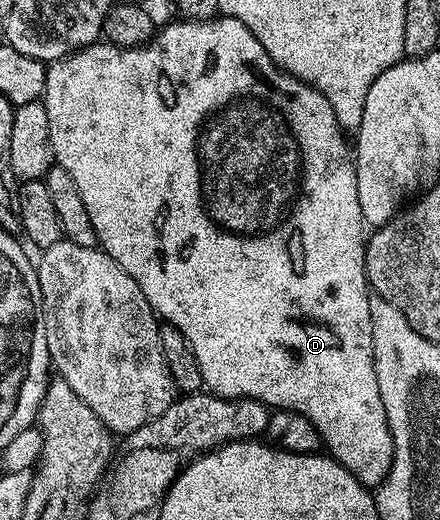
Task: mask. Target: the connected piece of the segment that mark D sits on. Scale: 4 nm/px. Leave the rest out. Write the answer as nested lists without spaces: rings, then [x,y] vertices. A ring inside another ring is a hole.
[[[229,16],[177,21],[165,28],[163,25],[141,47],[120,48],[117,44],[97,42],[47,65],[48,77],[42,99],[46,118],[50,118],[55,163],[74,178],[74,186],[78,186],[78,194],[82,194],[82,206],[86,206],[86,214],[90,214],[97,245],[138,282],[138,290],[142,290],[157,317],[174,325],[186,338],[194,358],[198,358],[204,388],[213,396],[227,400],[251,398],[267,404],[269,409],[297,412],[310,418],[327,455],[346,466],[365,488],[375,489],[390,474],[394,442],[374,370],[370,326],[372,296],[364,269],[366,225],[358,202],[356,162],[349,137],[340,127],[334,106],[326,102],[324,95],[311,84],[282,71],[270,54],[262,50],[262,42],[258,42],[242,22]]]

